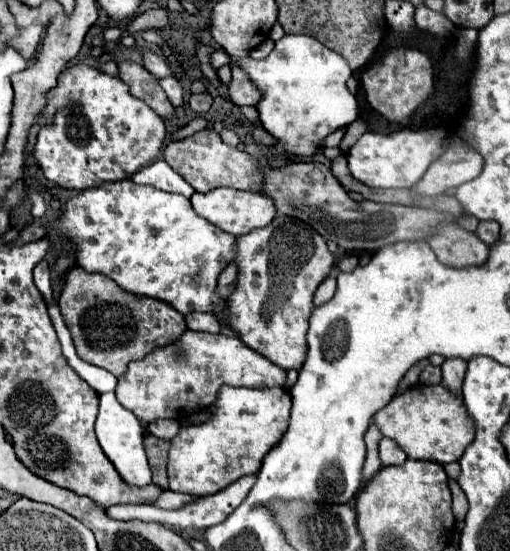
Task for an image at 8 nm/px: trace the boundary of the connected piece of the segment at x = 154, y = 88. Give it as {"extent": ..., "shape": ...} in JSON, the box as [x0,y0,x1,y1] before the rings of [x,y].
{"extent":[119,61,175,119],"shape":[[[125,61],[119,63],[119,73],[121,73],[121,81],[129,85],[133,97],[145,101],[159,117],[175,119],[175,107],[167,99],[159,81],[143,65]]]}

